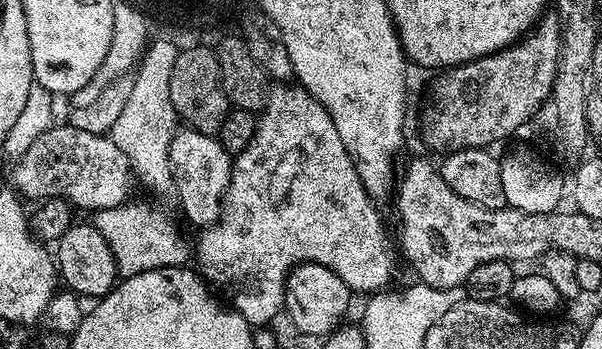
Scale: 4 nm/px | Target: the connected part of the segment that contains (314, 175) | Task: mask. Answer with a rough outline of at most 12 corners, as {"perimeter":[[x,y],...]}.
{"perimeter":[[273,85],[199,273],[253,328],[288,271],[364,296],[392,246],[324,105]]}

